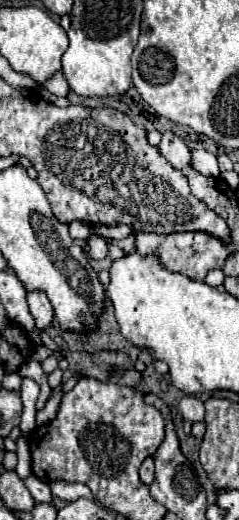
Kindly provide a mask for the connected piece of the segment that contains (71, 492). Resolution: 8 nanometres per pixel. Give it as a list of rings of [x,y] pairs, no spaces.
[[[54,481],[50,483],[50,489],[52,489],[52,495],[54,497],[60,497],[64,501],[76,501],[80,497],[84,499],[94,499],[92,491],[84,485],[84,483],[68,483],[68,481]]]

